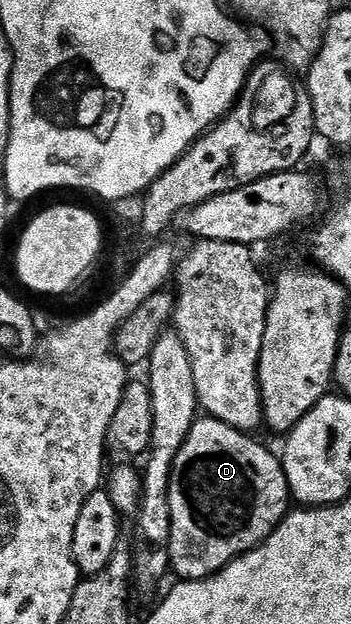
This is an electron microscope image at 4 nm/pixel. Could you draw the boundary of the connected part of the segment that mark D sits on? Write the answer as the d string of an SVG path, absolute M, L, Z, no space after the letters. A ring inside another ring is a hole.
M209 415L199 416L192 431L188 431L180 453L172 463L168 487L168 507L172 507L170 568L175 578L183 581L206 580L266 541L286 514L291 512L290 488L279 454L265 449L250 437L253 436L249 432Z

